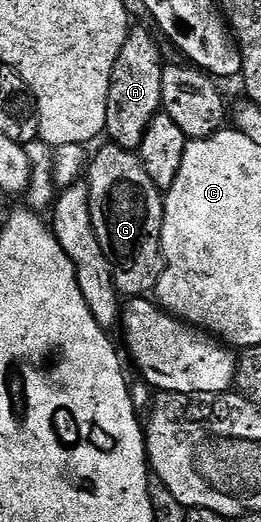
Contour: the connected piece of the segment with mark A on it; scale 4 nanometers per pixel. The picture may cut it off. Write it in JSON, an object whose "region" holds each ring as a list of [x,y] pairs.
{"region":[[[135,25],[128,30],[125,45],[121,47],[121,53],[117,53],[117,61],[113,65],[113,73],[109,81],[109,101],[107,102],[107,129],[106,138],[114,146],[123,147],[127,151],[138,152],[139,146],[145,141],[145,133],[149,129],[149,125],[153,121],[153,117],[160,114],[163,106],[163,98],[161,97],[161,81],[163,80],[163,69],[165,58],[159,52],[160,40],[150,35],[143,28],[143,25]]]}

